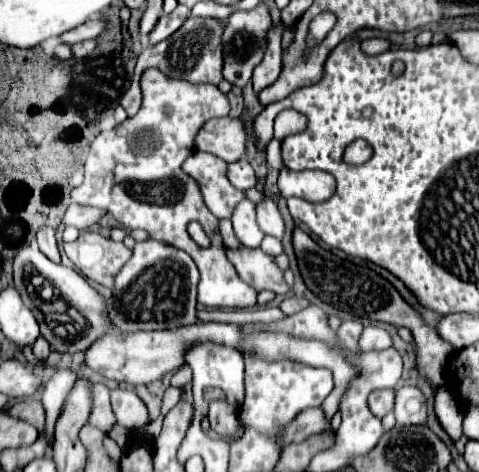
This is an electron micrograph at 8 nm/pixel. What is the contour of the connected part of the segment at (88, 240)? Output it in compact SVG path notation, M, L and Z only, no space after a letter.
M81 232L75 242L65 244L65 254L83 276L111 288L115 274L119 274L133 252L123 242L115 242L99 232Z

